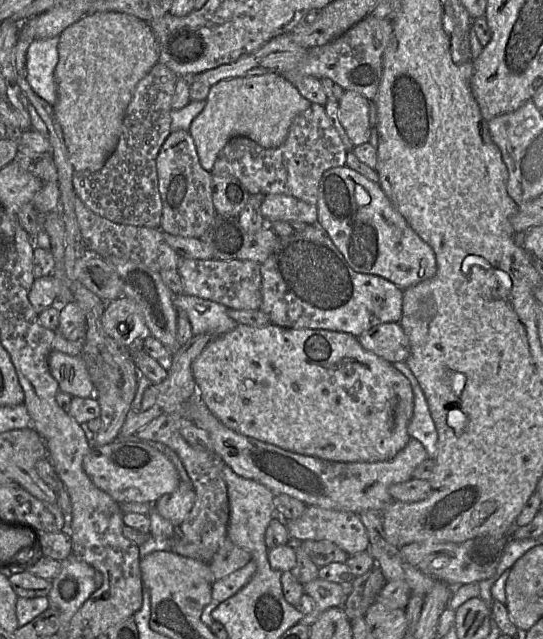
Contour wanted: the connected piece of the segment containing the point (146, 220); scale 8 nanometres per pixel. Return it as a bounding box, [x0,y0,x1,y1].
[72,61,178,228]

